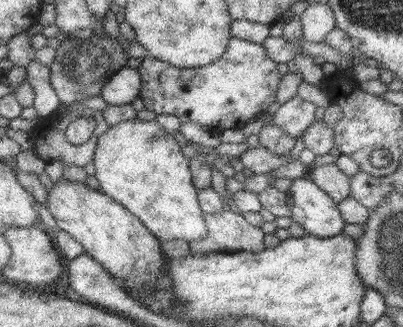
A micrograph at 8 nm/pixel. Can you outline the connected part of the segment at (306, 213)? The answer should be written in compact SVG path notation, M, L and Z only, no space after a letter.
M294 179L286 193L293 223L298 223L307 233L320 238L343 233L346 221L337 203L313 180Z

